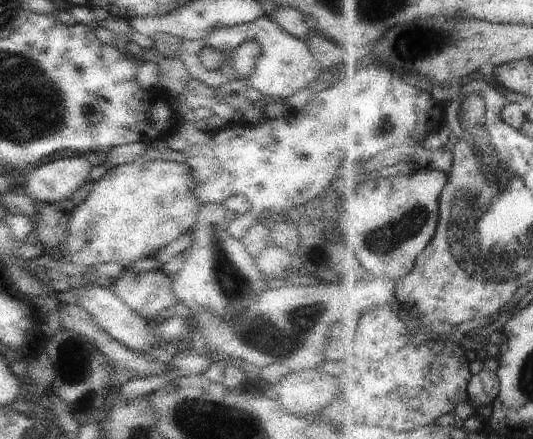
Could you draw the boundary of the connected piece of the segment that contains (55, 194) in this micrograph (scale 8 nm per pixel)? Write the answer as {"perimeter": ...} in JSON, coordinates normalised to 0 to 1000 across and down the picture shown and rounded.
{"perimeter":[[[158,355],[111,360],[71,376],[54,396],[51,433],[79,462],[129,462],[161,415],[174,380]]]}

